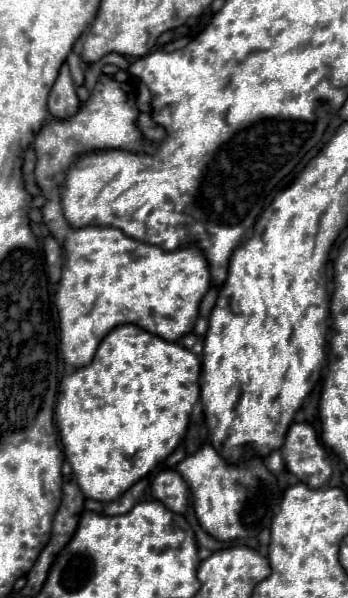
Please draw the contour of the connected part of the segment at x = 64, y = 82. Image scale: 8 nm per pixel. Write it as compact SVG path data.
M64 63L60 69L60 75L50 91L48 111L54 119L68 119L68 117L76 115L78 109L80 109L80 101L76 97L76 87L72 83L68 63Z

